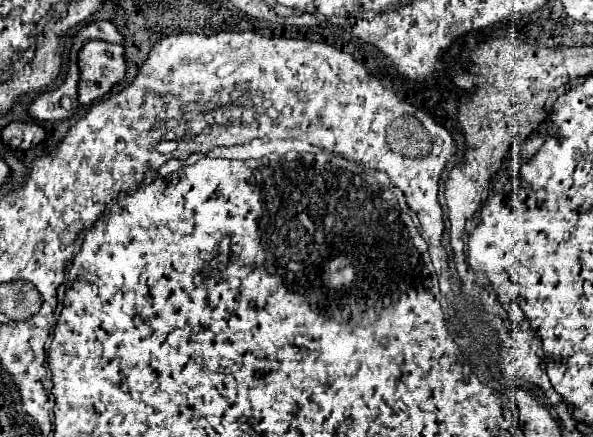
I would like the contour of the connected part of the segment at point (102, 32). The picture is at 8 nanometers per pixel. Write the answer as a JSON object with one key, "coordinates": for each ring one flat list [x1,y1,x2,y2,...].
{"coordinates":[[100,20,100,22,92,22,88,24,82,32,78,32,78,36,74,38,74,46,70,50,70,54,76,54,82,50,82,46,88,40,104,40,104,42,112,42,112,44,124,44,124,36,120,36,120,32,116,30,116,26,108,20]]}

